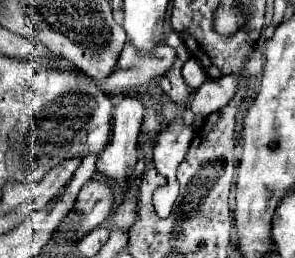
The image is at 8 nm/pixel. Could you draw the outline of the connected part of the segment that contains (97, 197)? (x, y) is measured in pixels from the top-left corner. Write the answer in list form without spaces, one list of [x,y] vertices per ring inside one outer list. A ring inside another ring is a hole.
[[[95,179],[87,181],[79,191],[75,209],[83,213],[81,225],[75,231],[75,237],[81,239],[83,235],[87,235],[89,231],[99,227],[113,215],[113,209],[115,209],[113,187],[107,181],[95,181]]]

